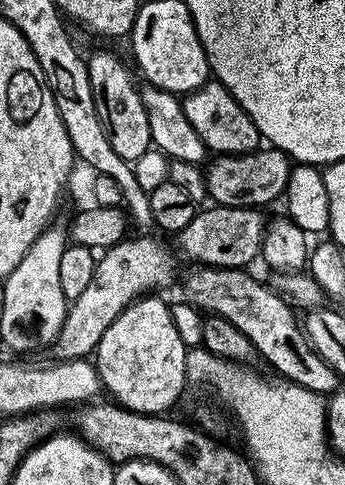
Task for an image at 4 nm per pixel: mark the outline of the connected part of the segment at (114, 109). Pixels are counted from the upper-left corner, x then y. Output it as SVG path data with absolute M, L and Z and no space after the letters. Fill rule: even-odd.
M98 52L94 57L91 55L86 69L88 70L88 78L92 82L92 98L96 102L100 122L108 134L108 142L112 142L112 150L116 150L116 154L120 154L120 158L131 162L137 160L145 151L152 148L150 131L148 130L148 114L142 105L142 93L139 87L134 86L134 80L130 77L129 70L110 52Z

